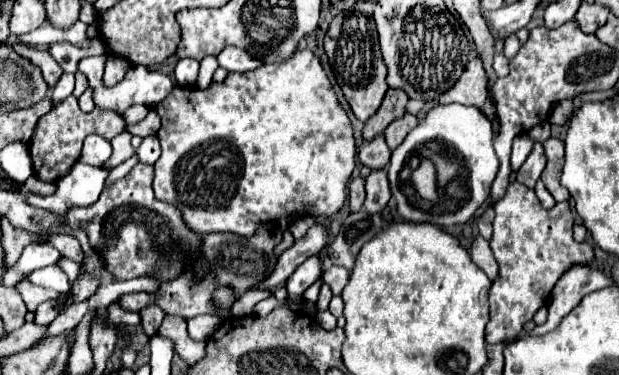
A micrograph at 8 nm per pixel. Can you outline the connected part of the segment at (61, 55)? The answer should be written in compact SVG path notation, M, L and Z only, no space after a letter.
M93 38L91 47L78 47L69 42L57 42L49 48L51 56L57 60L57 64L65 70L65 72L77 72L77 64L81 58L85 56L103 55L105 46L97 38Z

